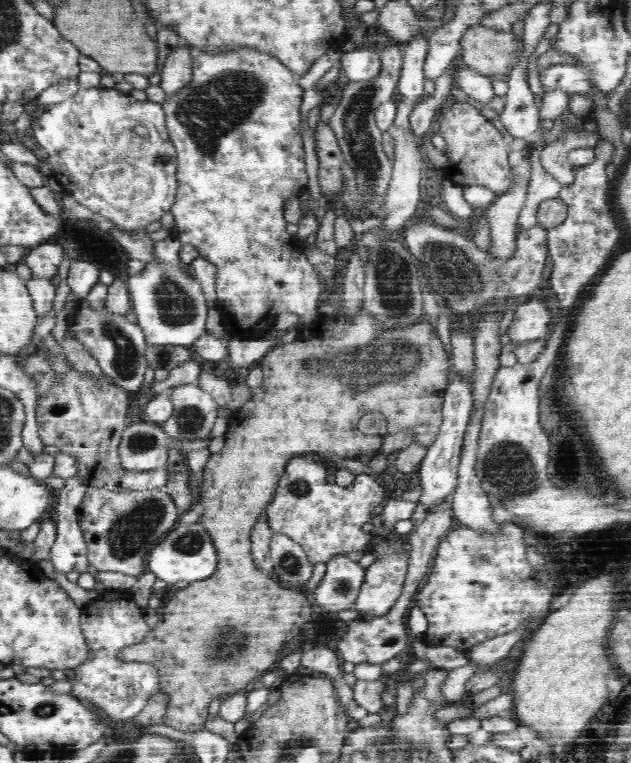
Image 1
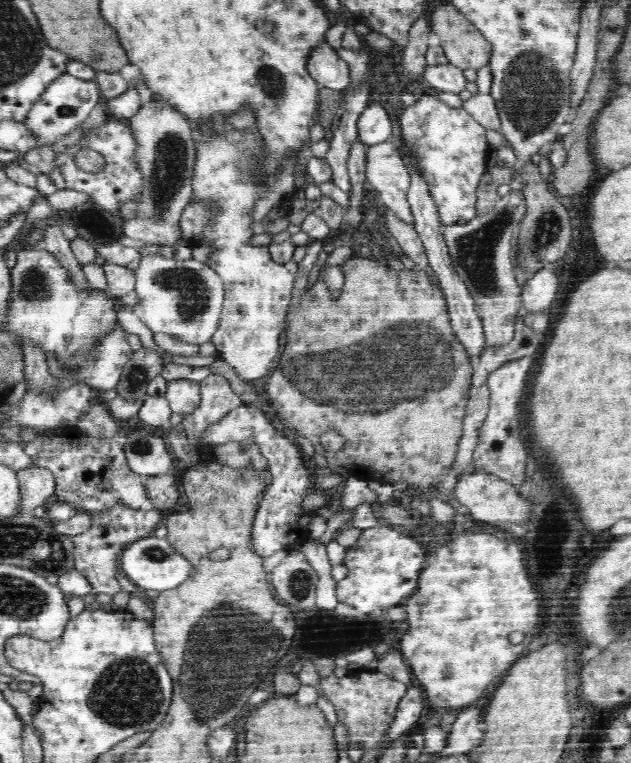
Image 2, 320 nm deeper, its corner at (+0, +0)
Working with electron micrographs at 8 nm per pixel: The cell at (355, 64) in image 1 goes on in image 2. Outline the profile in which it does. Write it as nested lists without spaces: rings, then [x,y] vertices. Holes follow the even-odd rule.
[[[326,42],[312,50],[307,60],[307,71],[320,86],[332,90],[345,89],[351,79],[348,63]]]

